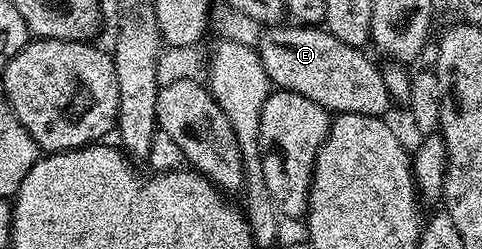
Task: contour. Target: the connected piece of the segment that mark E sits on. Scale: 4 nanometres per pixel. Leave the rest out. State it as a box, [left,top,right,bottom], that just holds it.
[257,21,392,116]

